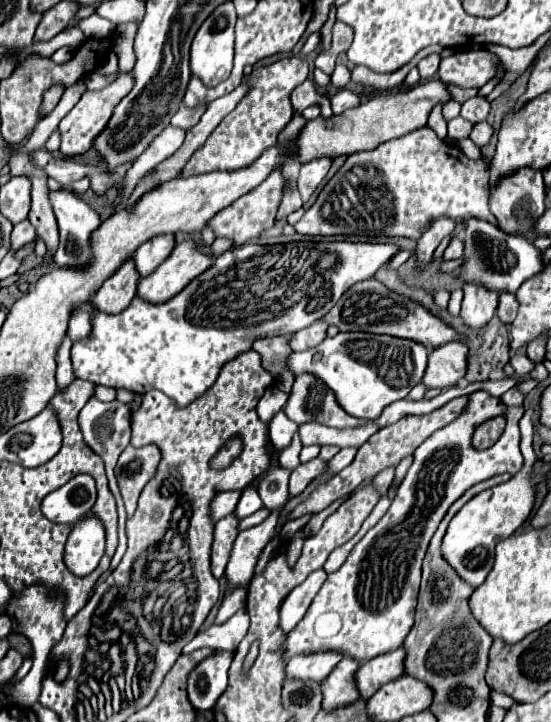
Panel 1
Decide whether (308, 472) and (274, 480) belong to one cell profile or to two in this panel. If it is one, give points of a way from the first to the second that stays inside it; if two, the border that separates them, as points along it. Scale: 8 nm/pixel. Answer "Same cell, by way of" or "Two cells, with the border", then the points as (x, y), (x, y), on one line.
Two cells, with the border (289, 501), (288, 484), (291, 472)

